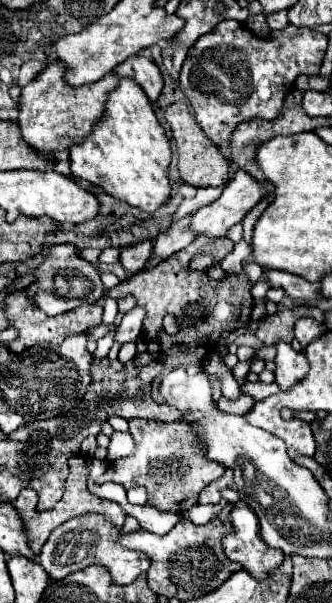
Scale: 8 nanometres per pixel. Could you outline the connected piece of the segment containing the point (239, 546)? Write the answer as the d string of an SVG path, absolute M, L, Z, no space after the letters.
M235 502L231 510L233 532L221 538L223 552L229 560L243 564L243 568L255 578L267 578L269 570L283 562L279 548L267 546L259 536L259 518L245 502Z

